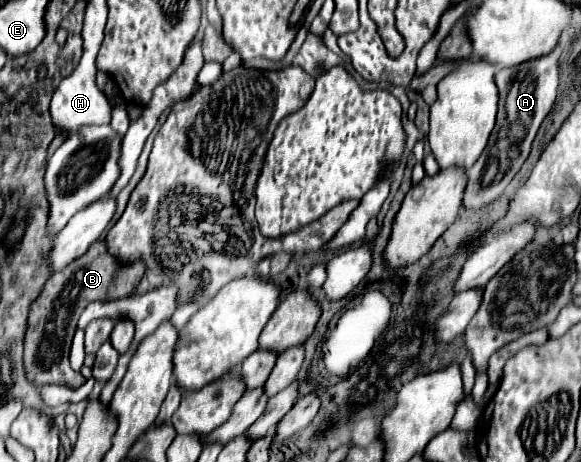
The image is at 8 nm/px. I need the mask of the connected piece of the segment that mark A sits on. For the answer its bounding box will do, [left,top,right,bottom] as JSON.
[463,47,561,209]

